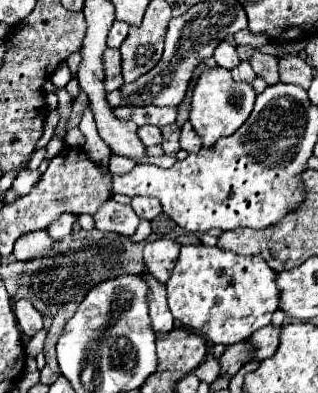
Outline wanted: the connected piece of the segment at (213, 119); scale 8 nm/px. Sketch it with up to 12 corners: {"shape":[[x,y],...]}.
{"shape":[[204,69],[190,123],[206,147],[232,135],[256,93],[228,69]]}

